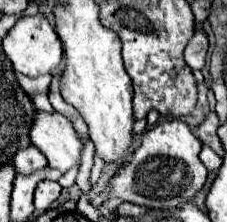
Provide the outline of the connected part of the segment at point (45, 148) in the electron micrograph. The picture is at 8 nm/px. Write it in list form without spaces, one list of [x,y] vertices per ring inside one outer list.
[[[38,112],[30,130],[30,140],[48,158],[50,168],[60,170],[62,174],[70,168],[80,168],[84,150],[82,140],[62,114]]]

